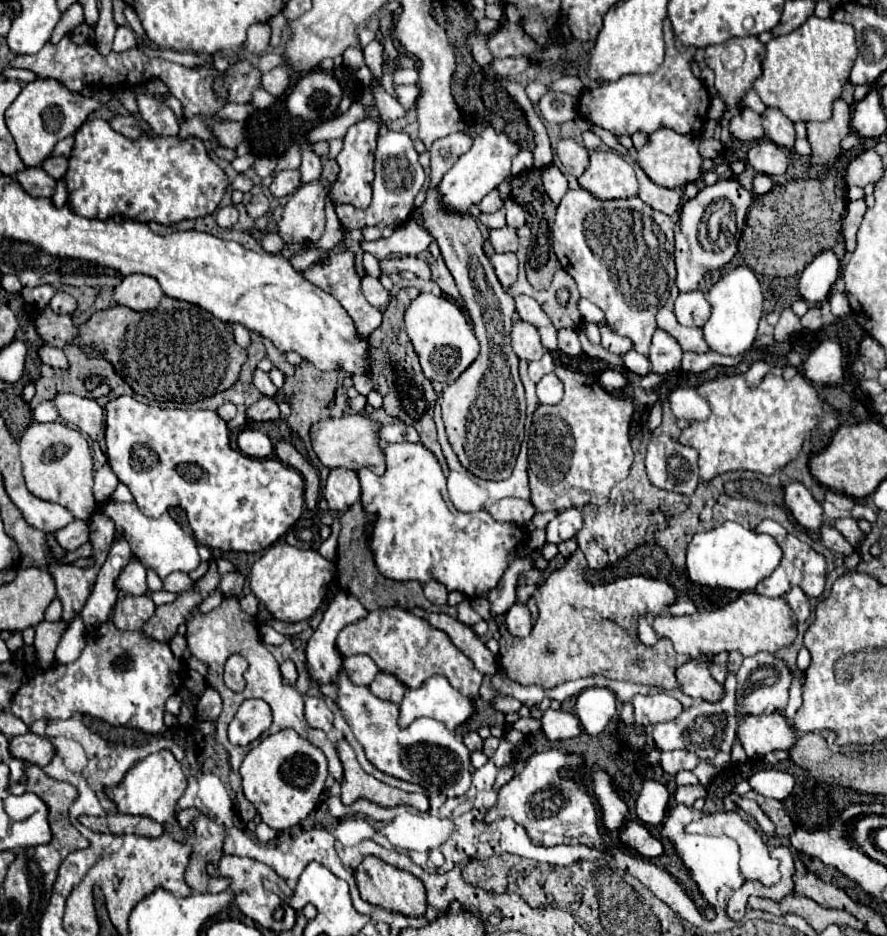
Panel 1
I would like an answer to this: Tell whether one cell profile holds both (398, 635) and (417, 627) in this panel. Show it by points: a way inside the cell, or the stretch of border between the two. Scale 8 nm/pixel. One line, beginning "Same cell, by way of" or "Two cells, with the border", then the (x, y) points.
Same cell, by way of (402, 628)

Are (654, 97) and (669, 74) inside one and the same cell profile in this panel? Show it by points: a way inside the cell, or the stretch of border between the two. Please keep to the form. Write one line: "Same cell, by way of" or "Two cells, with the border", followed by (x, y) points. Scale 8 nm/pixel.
Same cell, by way of (660, 86)

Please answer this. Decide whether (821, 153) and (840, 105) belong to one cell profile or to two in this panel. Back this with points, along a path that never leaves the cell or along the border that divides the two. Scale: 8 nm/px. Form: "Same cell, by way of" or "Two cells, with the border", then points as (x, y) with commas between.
Same cell, by way of (835, 131)

